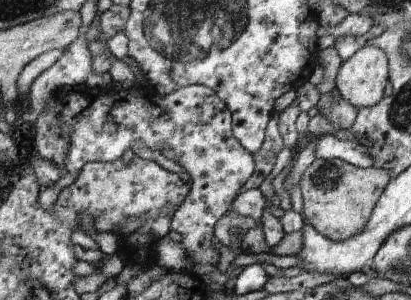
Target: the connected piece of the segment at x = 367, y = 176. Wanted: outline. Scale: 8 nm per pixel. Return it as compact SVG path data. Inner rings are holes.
M319 157L303 173L299 184L303 198L301 212L309 224L332 241L349 240L365 230L374 208L393 178L389 169L358 167L340 158L327 160Z

